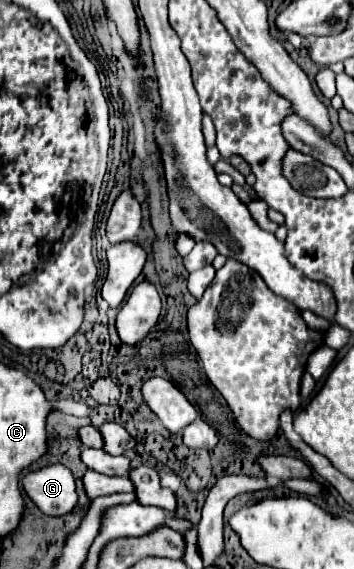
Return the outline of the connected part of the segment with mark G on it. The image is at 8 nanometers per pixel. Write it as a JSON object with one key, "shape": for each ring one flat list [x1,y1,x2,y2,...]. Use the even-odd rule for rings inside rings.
{"shape":[[63,465,29,471,23,477,23,489,45,515,65,515,77,503,73,475]]}

